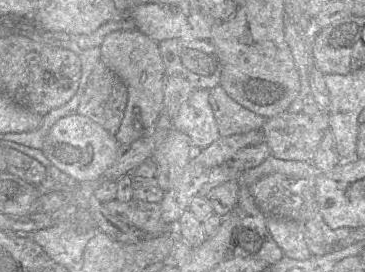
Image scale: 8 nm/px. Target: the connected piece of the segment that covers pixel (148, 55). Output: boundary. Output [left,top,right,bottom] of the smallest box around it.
[100,29,167,145]

